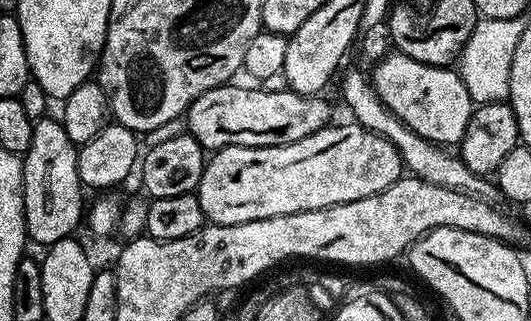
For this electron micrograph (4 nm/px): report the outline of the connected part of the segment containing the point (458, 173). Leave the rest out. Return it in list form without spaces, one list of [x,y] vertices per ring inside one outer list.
[[[346,72],[339,77],[340,96],[344,99],[345,106],[352,111],[351,119],[366,130],[389,140],[398,150],[401,165],[411,175],[422,178],[426,182],[434,182],[434,186],[446,186],[459,192],[469,192],[480,200],[492,202],[497,199],[498,189],[491,179],[474,174],[460,161],[459,155],[452,153],[451,156],[448,153],[451,151],[445,150],[441,145],[431,144],[429,140],[423,140],[418,134],[414,134],[414,130],[410,130],[410,126],[402,123],[378,98],[365,73],[363,76],[360,72]]]

